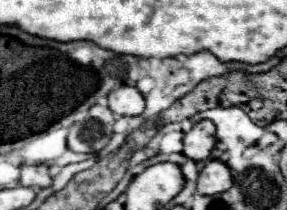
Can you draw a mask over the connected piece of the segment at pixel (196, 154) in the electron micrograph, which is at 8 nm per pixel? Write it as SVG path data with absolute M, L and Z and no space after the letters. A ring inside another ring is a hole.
M199 121L183 137L183 155L193 161L203 161L209 157L215 143L215 125L211 121Z

